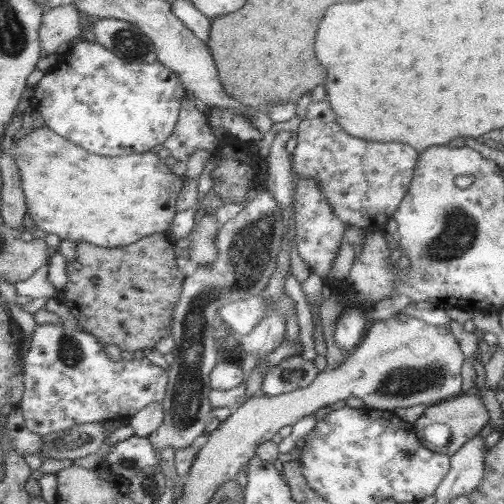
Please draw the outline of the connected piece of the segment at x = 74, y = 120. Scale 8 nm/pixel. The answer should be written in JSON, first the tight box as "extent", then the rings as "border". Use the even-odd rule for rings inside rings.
{"extent":[41,40,188,156],"border":[[[85,40],[62,52],[61,60],[52,70],[45,73],[41,82],[44,83],[44,90],[48,90],[44,98],[52,98],[50,106],[44,106],[43,117],[47,126],[67,140],[102,156],[145,153],[160,144],[163,145],[177,131],[188,94],[181,76],[160,60],[155,63],[134,64],[106,48],[106,45]]]}

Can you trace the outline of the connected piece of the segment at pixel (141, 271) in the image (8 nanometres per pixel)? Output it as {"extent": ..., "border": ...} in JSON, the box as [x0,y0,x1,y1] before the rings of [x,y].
{"extent":[58,232,188,353],"border":[[[168,232],[146,237],[145,239],[139,240],[137,243],[129,244],[125,247],[110,248],[92,243],[80,243],[78,248],[76,260],[73,260],[68,267],[70,282],[65,289],[62,289],[61,292],[58,293],[58,298],[61,302],[65,303],[66,306],[72,308],[71,312],[75,315],[75,318],[79,320],[79,324],[83,326],[85,331],[93,333],[104,346],[117,345],[122,351],[131,351],[133,353],[136,351],[144,351],[146,348],[157,347],[166,337],[173,336],[174,313],[177,311],[178,303],[181,302],[182,291],[185,290],[185,282],[188,276],[178,267],[176,258],[179,254],[179,250],[176,248],[175,241],[169,236]]]}

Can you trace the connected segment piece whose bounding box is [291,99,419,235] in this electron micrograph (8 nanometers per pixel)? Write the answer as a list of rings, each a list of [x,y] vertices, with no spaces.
[[[327,99],[312,101],[296,131],[297,145],[291,154],[295,178],[313,178],[344,223],[362,228],[367,235],[384,228],[409,189],[419,152],[394,141],[366,141],[350,136],[340,124]]]

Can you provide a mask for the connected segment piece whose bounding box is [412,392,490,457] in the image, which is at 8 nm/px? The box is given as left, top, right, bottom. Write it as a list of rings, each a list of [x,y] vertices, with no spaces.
[[[473,392],[430,405],[418,416],[412,427],[422,433],[429,424],[440,423],[450,428],[448,446],[442,450],[451,457],[465,442],[468,442],[490,422],[489,414],[480,396]]]

